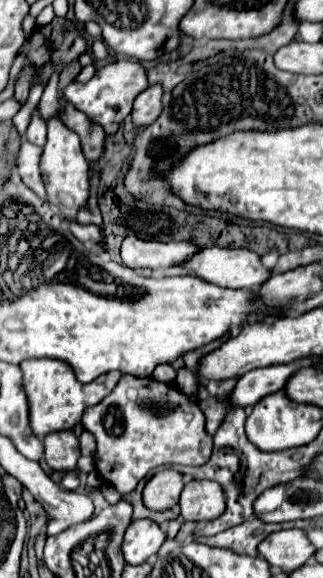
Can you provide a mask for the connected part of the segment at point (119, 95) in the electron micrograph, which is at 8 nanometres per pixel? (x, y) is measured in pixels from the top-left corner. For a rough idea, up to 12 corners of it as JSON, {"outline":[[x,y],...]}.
{"outline":[[117,60],[85,84],[63,90],[67,102],[105,138],[117,132],[135,96],[147,88],[145,68]]}

